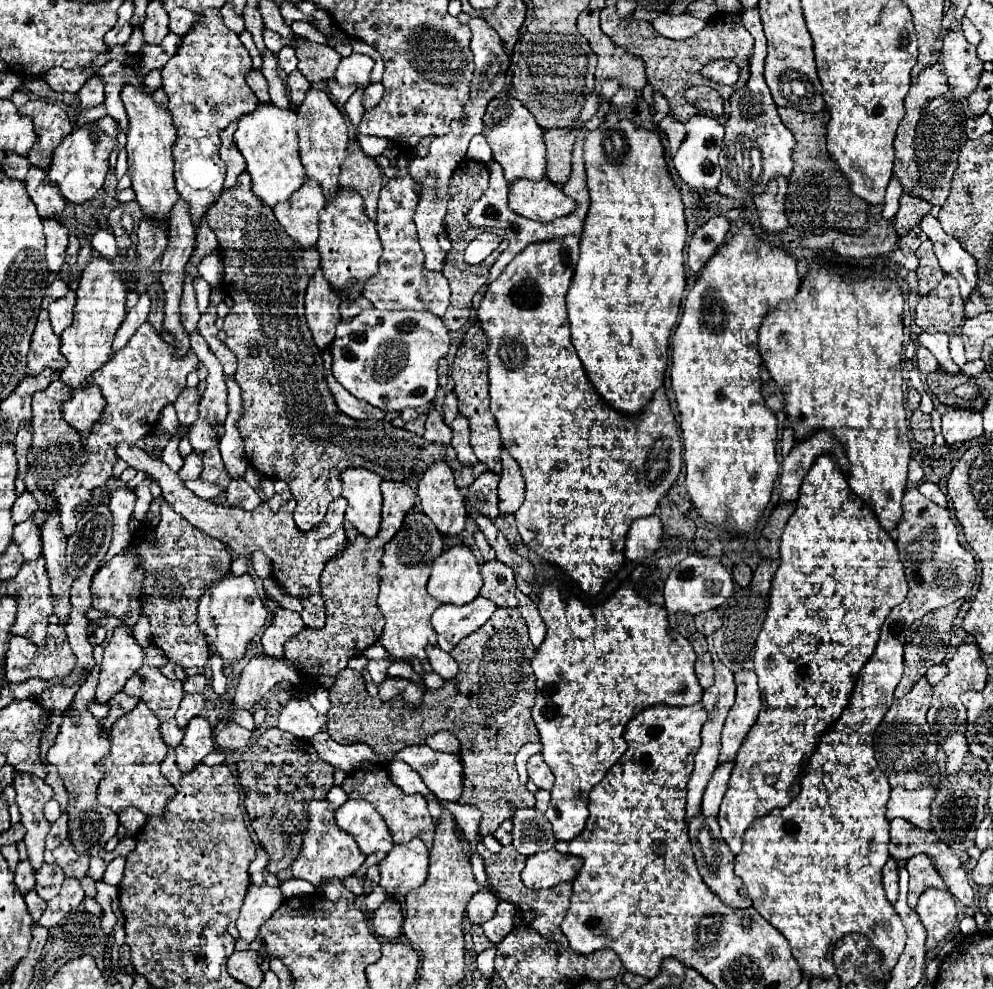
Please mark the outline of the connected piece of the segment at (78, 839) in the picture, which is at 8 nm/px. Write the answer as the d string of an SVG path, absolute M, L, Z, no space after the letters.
M95 666L94 670L88 674L88 680L80 686L74 702L72 702L72 710L80 712L80 724L74 726L72 720L68 718L68 714L64 716L60 734L56 738L56 744L48 750L48 764L54 764L58 768L60 778L64 780L64 786L68 790L68 838L74 844L74 850L78 854L88 854L88 856L98 856L100 848L104 848L104 844L116 834L118 830L118 818L114 812L100 812L98 808L98 800L96 800L96 792L98 792L98 782L102 778L102 770L100 770L100 762L102 758L108 754L110 750L110 742L106 734L100 734L100 722L98 718L94 718L88 712L88 702L92 702L92 694L96 690L98 683L100 667Z

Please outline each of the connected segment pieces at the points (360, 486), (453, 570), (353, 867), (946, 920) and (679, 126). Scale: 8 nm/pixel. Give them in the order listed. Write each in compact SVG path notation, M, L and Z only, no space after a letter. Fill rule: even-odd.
M346 468L340 472L340 482L342 496L348 500L346 520L364 536L376 536L382 512L382 478L366 468Z
M466 546L444 550L432 564L428 594L442 604L468 604L482 588L480 566Z
M312 800L308 804L308 828L304 834L300 856L290 866L294 878L302 878L302 880L308 880L310 884L318 886L324 880L346 878L346 876L354 874L364 864L366 856L360 852L354 836L340 830L334 816L336 814L328 806L328 800Z
M928 888L922 892L918 898L916 912L928 930L926 938L926 948L932 950L942 942L952 928L958 922L958 912L954 904L954 896L948 890L938 890L938 888Z
M666 116L662 122L660 122L660 128L666 132L668 140L670 140L670 154L674 154L680 146L680 142L684 140L684 124L678 122L674 116Z

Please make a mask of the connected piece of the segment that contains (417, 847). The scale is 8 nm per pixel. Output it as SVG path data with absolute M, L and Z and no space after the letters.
M412 838L406 844L396 844L388 856L378 864L382 880L380 886L388 892L390 900L402 902L402 898L408 894L408 890L412 888L420 888L426 880L426 872L428 872L428 848L420 838Z

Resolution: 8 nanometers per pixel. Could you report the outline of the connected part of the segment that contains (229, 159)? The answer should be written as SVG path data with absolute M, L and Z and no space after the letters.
M232 122L232 126L228 126L222 134L220 134L220 140L222 140L222 146L220 146L220 158L226 162L226 168L228 168L228 174L226 174L226 182L224 186L226 188L232 188L238 180L238 176L246 170L246 162L244 162L244 156L240 154L240 150L236 148L234 144L234 132L236 132L236 122Z

